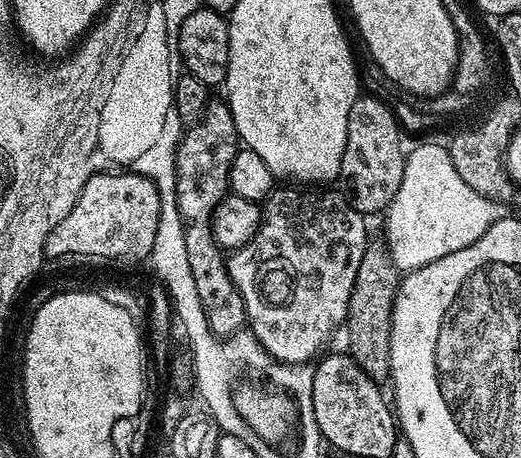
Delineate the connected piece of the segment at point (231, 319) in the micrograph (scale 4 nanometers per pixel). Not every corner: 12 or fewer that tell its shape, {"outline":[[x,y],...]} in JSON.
{"outline":[[226,101],[184,133],[175,195],[209,328],[235,334],[243,297],[211,235],[241,141]]}

